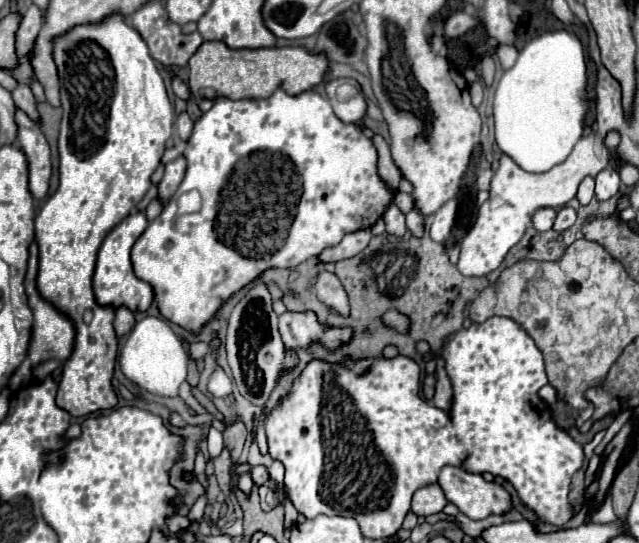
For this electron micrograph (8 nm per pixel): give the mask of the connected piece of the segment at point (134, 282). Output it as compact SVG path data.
M133 212L129 214L125 220L121 220L103 240L101 248L99 248L99 256L97 256L97 268L95 268L95 276L93 276L93 290L95 290L95 298L101 306L127 306L129 310L139 310L145 312L153 300L153 288L139 280L133 272L133 264L131 264L131 248L135 244L135 240L145 232L147 228L147 218L145 212Z

